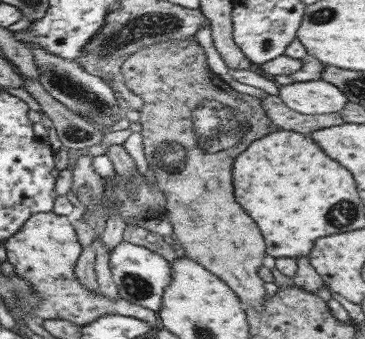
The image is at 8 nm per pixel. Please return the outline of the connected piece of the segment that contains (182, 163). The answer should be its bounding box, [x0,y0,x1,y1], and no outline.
[123,38,279,312]

